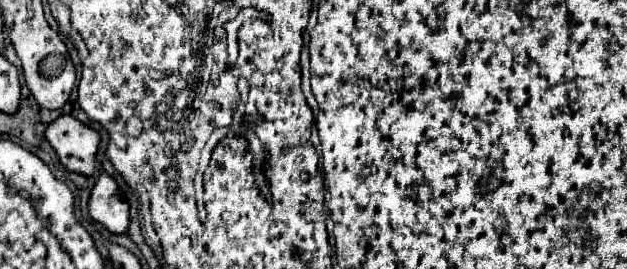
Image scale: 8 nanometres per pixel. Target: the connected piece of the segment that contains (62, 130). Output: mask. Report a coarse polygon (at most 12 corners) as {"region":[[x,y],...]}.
{"region":[[71,115],[45,129],[65,169],[93,175],[99,133]]}

